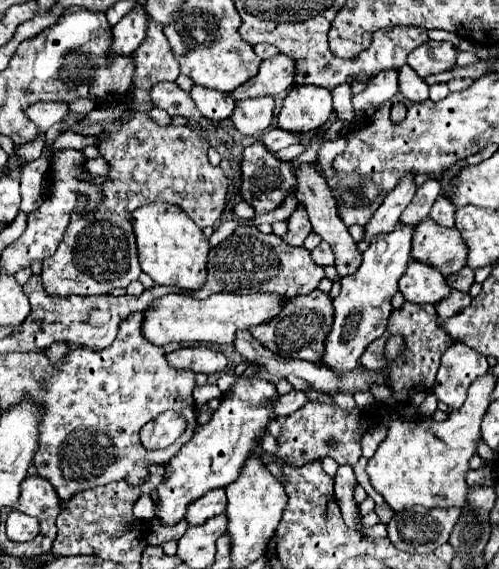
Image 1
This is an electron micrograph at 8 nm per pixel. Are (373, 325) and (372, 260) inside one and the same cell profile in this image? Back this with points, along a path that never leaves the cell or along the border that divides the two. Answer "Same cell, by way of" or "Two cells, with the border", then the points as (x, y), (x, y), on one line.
Same cell, by way of (369, 311)

